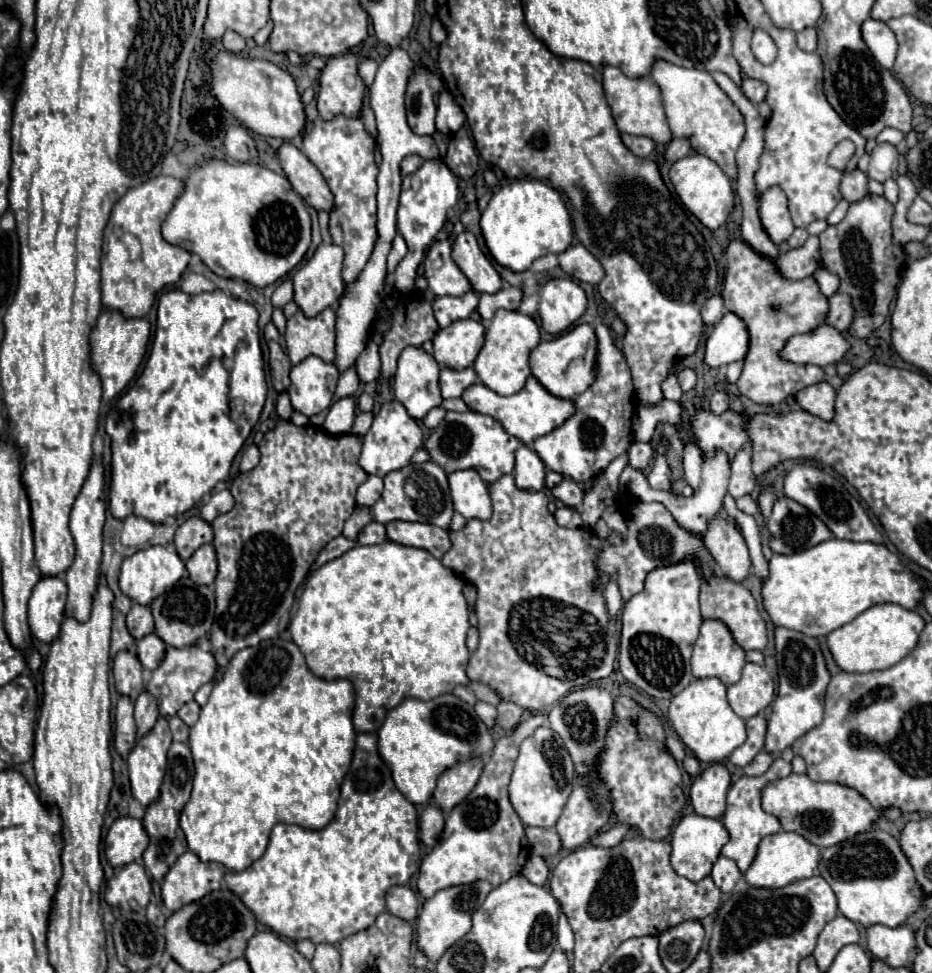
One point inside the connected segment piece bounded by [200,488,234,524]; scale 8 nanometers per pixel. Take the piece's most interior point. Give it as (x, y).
(221, 501)

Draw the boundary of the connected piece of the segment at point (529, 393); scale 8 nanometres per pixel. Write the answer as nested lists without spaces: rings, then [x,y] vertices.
[[[530,376],[524,388],[512,396],[498,396],[490,388],[484,388],[484,384],[476,382],[468,386],[460,398],[468,406],[468,410],[478,412],[478,414],[490,414],[492,418],[500,420],[506,432],[516,436],[524,444],[530,444],[532,440],[536,440],[536,436],[548,434],[554,426],[558,428],[568,418],[568,412],[572,412],[572,400],[560,400],[552,396],[550,392],[544,390],[544,386],[534,376]]]

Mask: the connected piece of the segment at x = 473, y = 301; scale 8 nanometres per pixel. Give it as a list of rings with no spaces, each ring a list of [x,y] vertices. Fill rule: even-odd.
[[[466,292],[464,296],[436,296],[432,298],[432,310],[434,318],[440,328],[446,328],[448,324],[456,320],[470,318],[470,314],[476,310],[478,294]]]

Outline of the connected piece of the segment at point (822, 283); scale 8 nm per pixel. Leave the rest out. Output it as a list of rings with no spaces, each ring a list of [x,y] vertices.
[[[820,266],[820,268],[814,272],[814,278],[816,278],[816,282],[818,282],[818,286],[820,286],[820,290],[822,290],[822,294],[824,294],[824,296],[832,296],[832,294],[836,294],[836,292],[838,292],[840,278],[838,278],[836,274],[828,272],[826,268],[822,268],[822,266]]]

